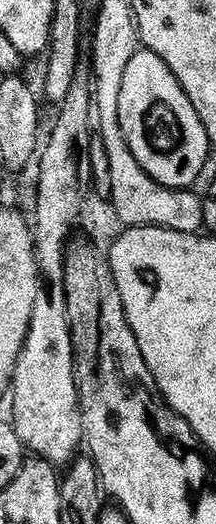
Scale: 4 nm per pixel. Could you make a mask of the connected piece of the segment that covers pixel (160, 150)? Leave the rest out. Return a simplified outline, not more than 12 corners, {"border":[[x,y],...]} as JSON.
{"border":[[138,51],[122,72],[119,130],[151,160],[176,154],[165,108],[186,135],[197,115],[158,55]]}

